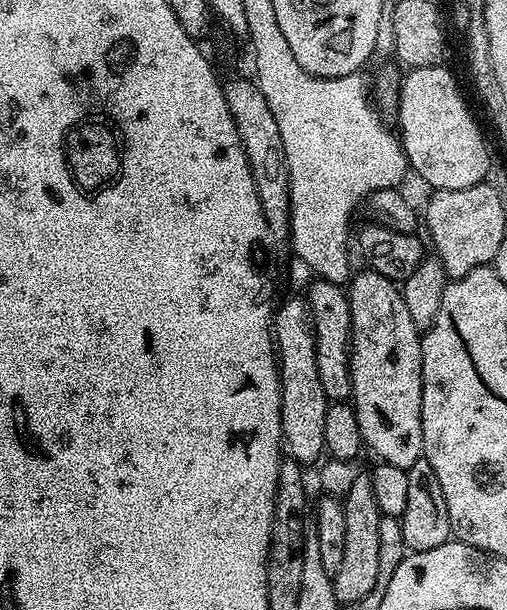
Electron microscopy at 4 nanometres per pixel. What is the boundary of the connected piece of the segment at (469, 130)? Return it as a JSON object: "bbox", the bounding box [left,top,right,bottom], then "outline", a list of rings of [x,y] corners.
{"bbox":[398,64,489,190],"outline":[[[443,64],[431,65],[408,69],[403,74],[398,102],[398,136],[411,172],[424,177],[433,190],[474,187],[489,176],[488,145],[475,115],[468,110],[456,86],[455,75],[444,68]]]}

